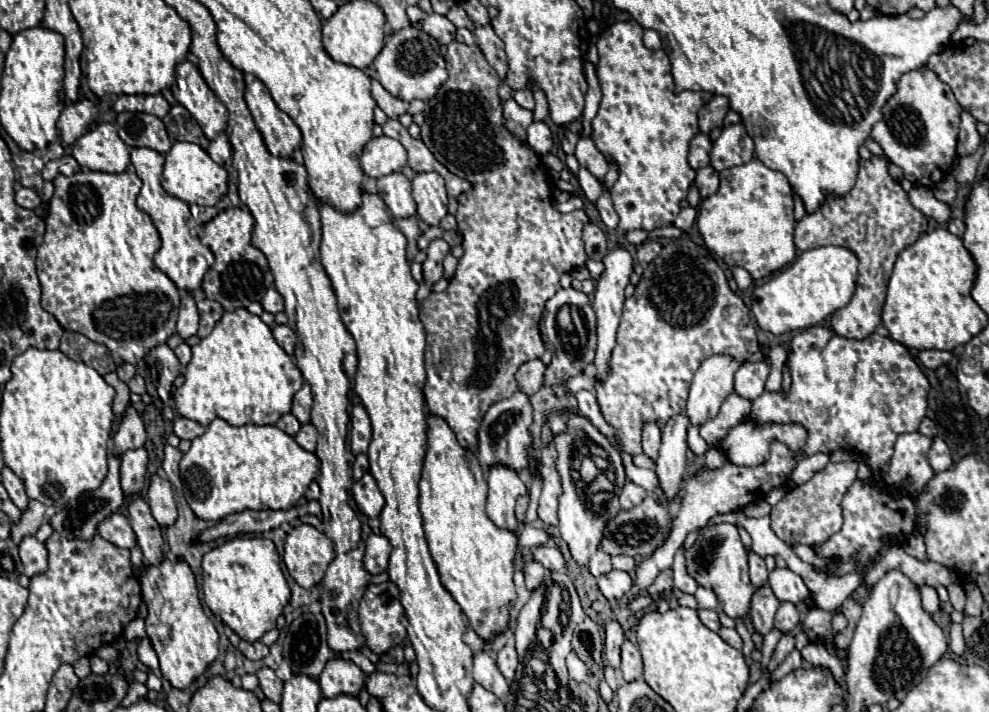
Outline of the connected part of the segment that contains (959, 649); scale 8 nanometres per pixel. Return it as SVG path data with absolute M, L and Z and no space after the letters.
M952 623L950 628L949 647L956 655L963 655L967 649L963 635L962 623Z

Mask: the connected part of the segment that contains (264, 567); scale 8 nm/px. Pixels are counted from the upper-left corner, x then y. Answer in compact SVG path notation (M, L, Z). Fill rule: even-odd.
M240 536L232 538L222 546L216 546L208 554L204 554L202 570L204 570L202 592L206 606L212 610L214 616L220 616L224 624L228 624L242 640L248 642L260 640L264 632L276 626L276 618L282 614L284 606L290 600L290 588L280 568L280 556L276 552L274 542L268 538L240 538Z

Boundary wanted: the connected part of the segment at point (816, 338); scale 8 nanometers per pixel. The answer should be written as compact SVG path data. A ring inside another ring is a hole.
M814 326L798 332L792 338L792 352L788 354L788 366L792 372L792 388L790 392L764 392L752 404L752 418L760 422L798 422L808 430L808 442L804 448L804 456L824 452L832 454L836 450L852 450L860 452L866 458L866 464L872 470L884 470L892 458L894 442L898 434L916 432L922 416L926 416L926 394L928 380L910 358L908 350L886 338L878 332L870 334L864 340L846 340L836 336L832 330Z

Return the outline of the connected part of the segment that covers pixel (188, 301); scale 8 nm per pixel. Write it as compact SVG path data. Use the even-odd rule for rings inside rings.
M182 292L182 302L180 302L180 316L176 324L176 332L186 340L198 332L198 308L194 302L194 296L190 292Z

